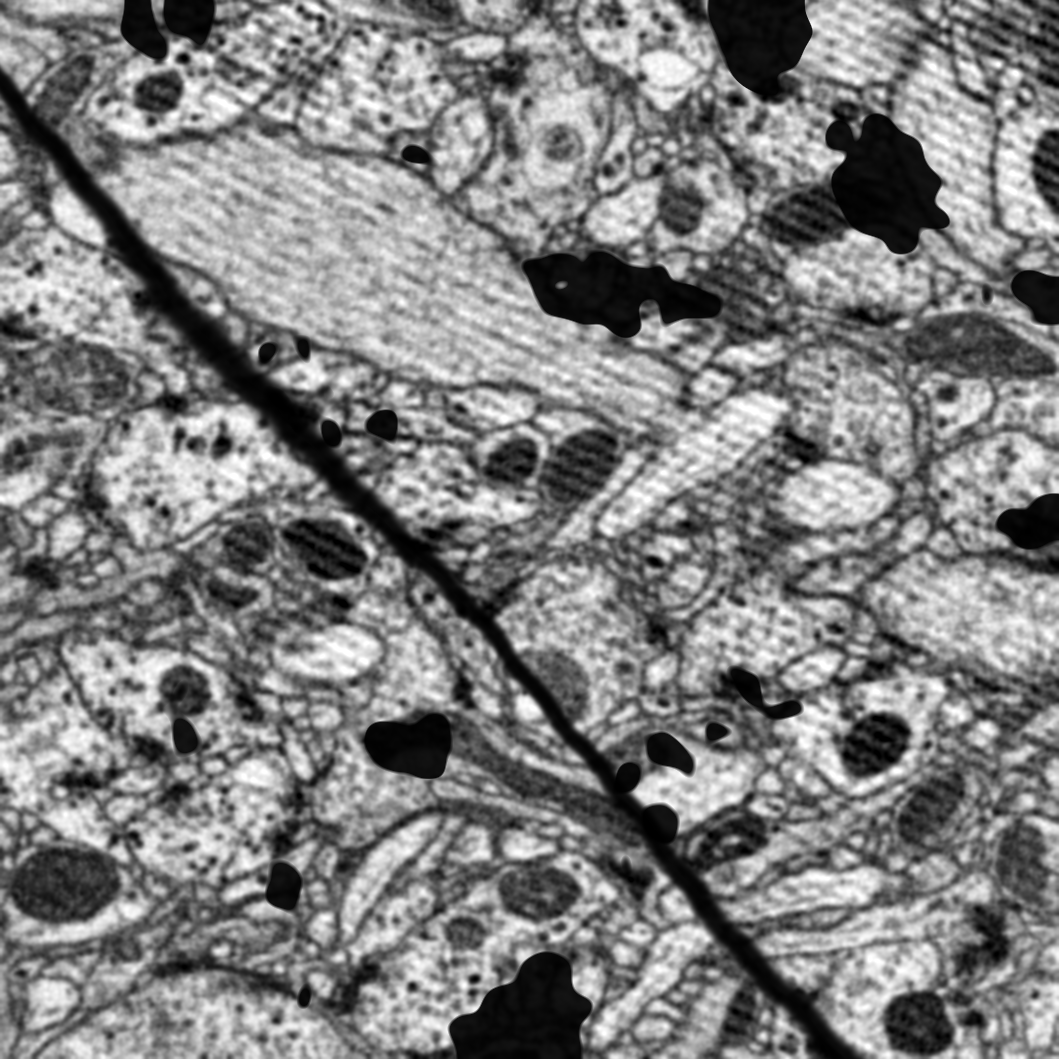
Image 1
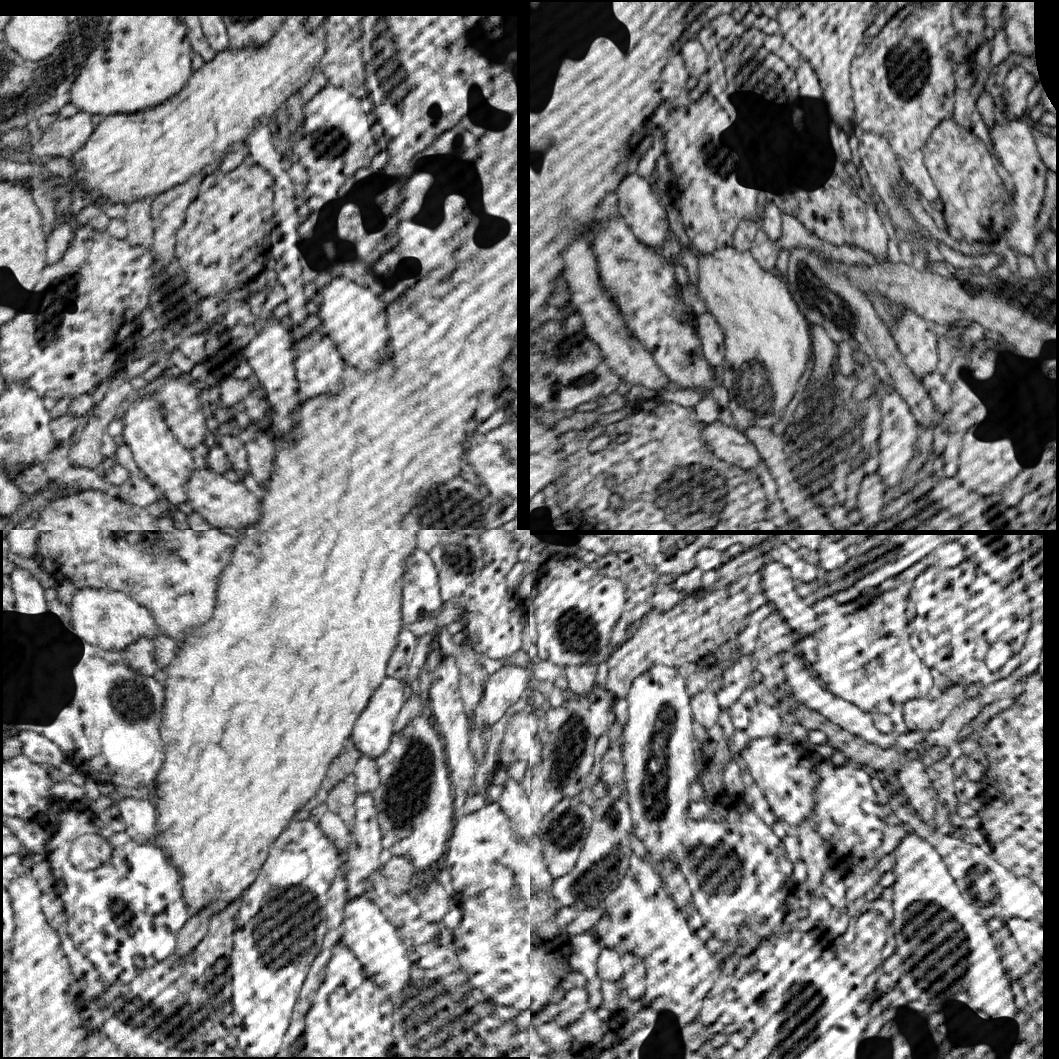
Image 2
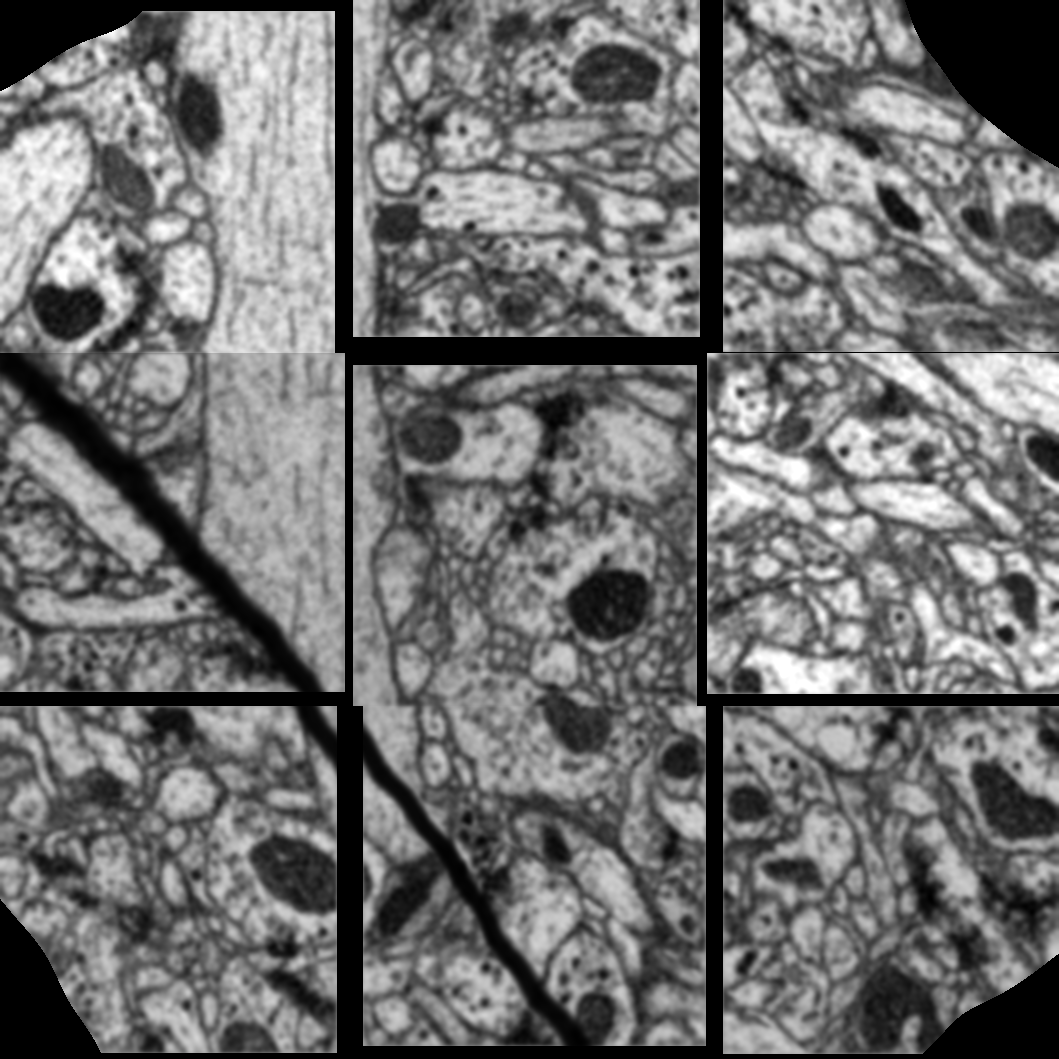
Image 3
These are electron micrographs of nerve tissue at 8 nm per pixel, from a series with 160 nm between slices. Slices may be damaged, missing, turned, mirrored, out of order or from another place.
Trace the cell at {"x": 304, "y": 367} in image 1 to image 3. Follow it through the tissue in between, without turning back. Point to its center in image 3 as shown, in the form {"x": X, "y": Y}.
{"x": 435, "y": 768}

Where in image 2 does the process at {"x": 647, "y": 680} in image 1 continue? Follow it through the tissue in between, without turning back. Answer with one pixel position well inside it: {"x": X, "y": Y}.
{"x": 624, "y": 352}

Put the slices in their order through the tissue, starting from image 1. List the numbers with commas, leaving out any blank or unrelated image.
1, 2, 3

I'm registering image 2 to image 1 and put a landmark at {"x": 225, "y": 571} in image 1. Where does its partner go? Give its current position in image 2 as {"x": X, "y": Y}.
{"x": 600, "y": 851}

